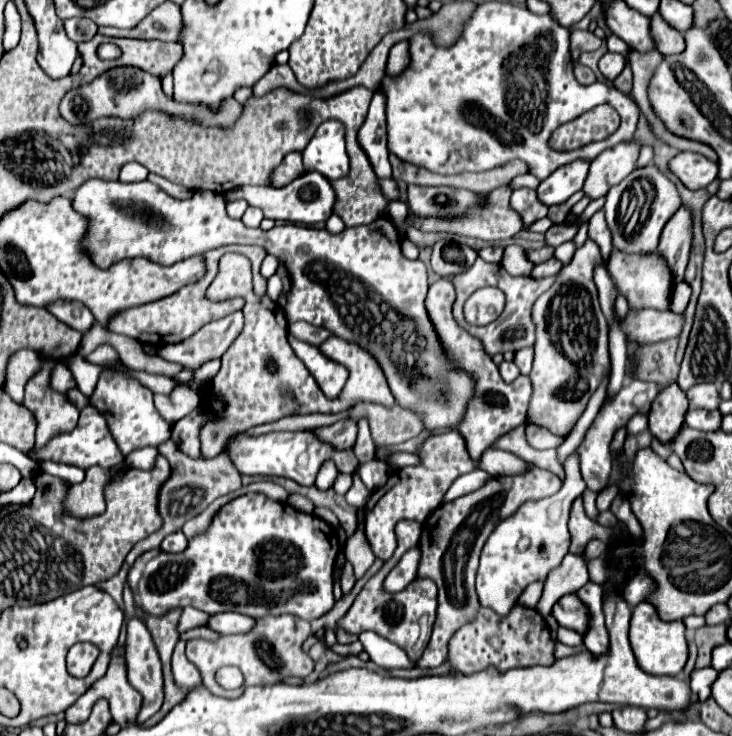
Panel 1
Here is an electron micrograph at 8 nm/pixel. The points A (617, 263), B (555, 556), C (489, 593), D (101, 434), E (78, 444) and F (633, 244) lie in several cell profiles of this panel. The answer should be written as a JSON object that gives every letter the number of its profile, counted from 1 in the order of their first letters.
{"A":1,"B":2,"C":2,"D":3,"E":3,"F":4}

